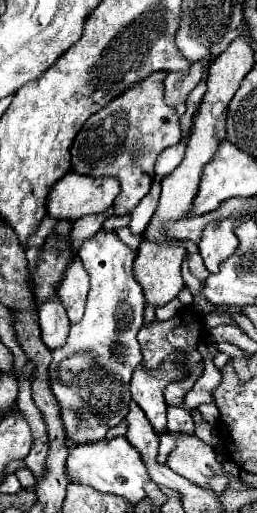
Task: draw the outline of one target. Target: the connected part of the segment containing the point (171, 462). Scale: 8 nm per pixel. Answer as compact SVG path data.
M170 431L166 433L172 435L176 441L176 447L168 455L168 467L172 471L176 471L178 475L190 479L200 487L208 487L212 475L224 473L222 465L216 461L212 445L188 433L170 433Z

